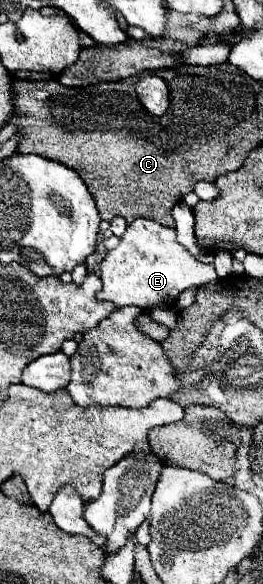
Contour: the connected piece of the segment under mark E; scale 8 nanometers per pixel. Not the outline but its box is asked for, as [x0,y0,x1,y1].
[100,218,218,310]

